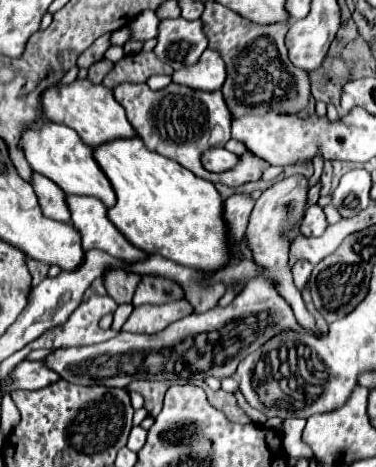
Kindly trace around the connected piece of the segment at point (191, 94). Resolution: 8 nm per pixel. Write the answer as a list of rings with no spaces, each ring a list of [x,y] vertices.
[[[120,84],[114,88],[114,96],[124,106],[126,116],[130,118],[132,126],[136,128],[146,148],[176,160],[196,176],[214,184],[222,182],[226,186],[240,186],[250,180],[260,180],[264,162],[258,160],[244,162],[228,172],[208,172],[202,166],[202,154],[206,150],[210,150],[212,146],[224,146],[230,140],[230,126],[228,126],[230,114],[228,108],[224,106],[220,90],[200,92],[186,86],[170,84],[158,92],[152,92],[146,84]]]

